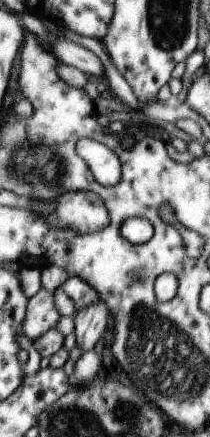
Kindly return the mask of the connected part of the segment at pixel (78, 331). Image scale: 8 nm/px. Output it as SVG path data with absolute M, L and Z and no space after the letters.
M100 301L97 304L78 310L74 315L76 346L80 347L80 351L89 352L96 347L96 343L103 336L108 325L107 305Z

